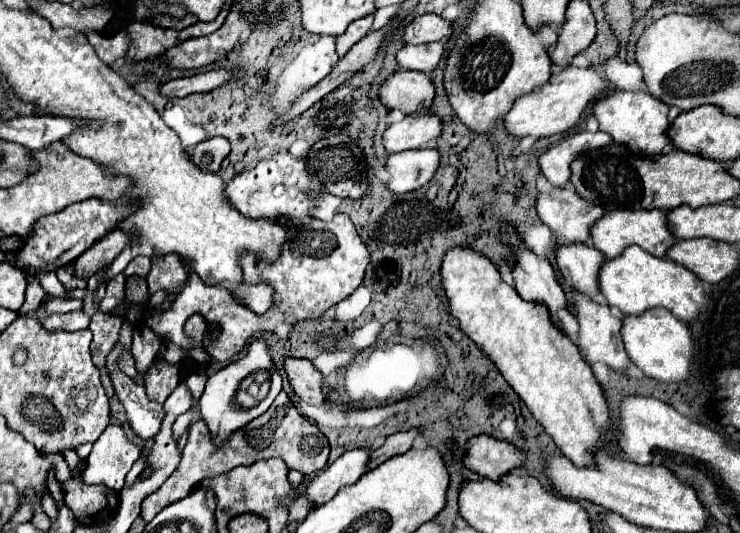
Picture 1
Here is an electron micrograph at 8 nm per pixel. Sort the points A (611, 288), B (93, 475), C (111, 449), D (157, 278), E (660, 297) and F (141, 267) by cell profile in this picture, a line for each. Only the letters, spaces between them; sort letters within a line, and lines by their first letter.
A E
B C
D
F

